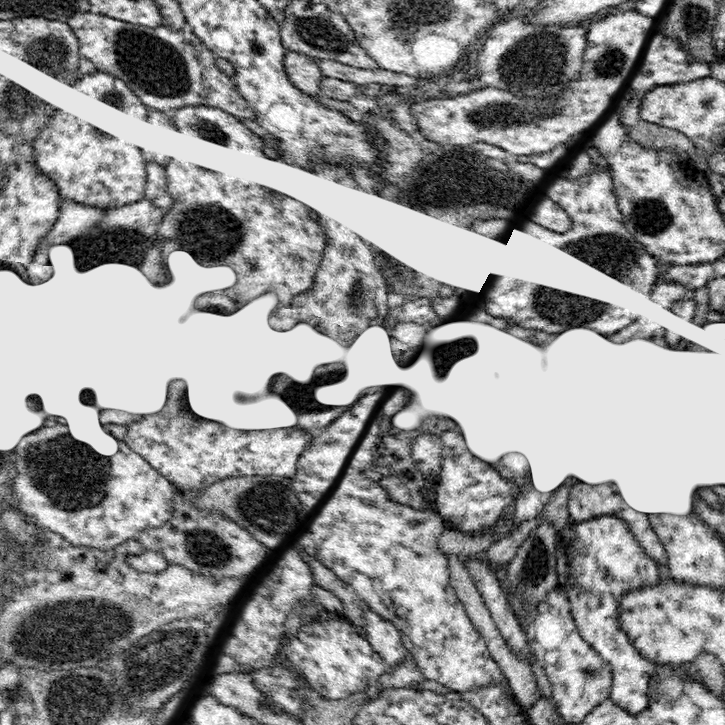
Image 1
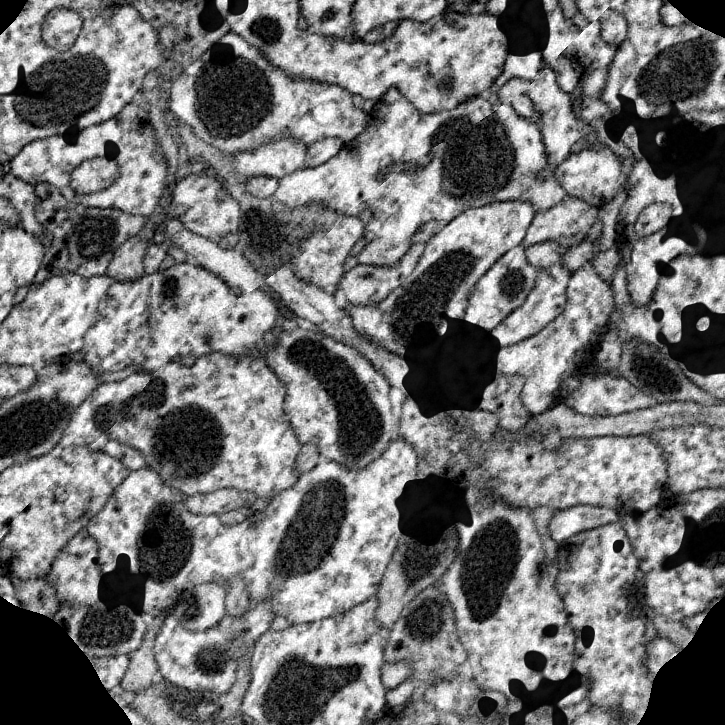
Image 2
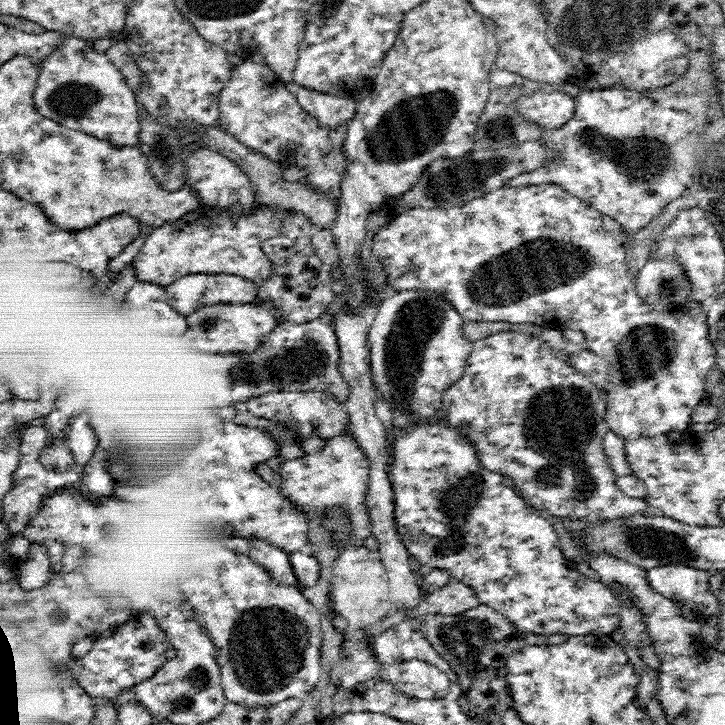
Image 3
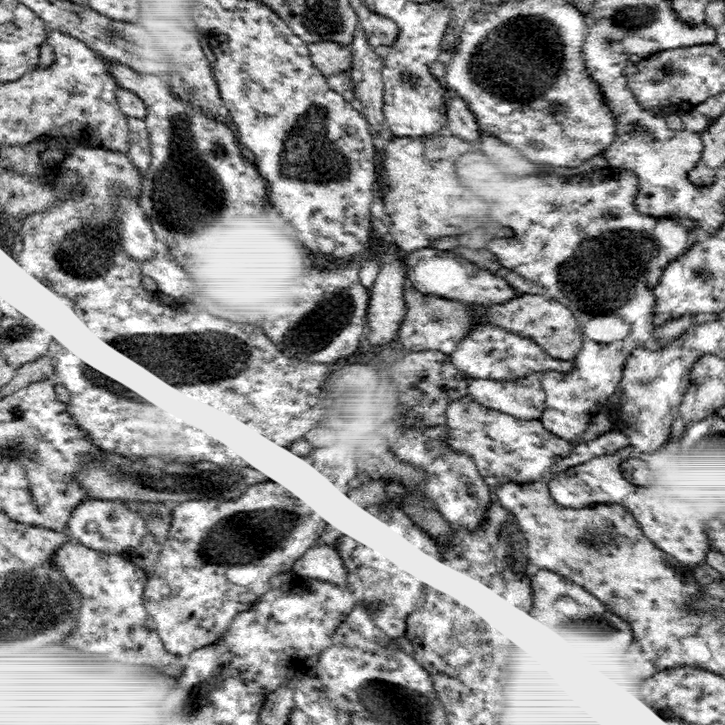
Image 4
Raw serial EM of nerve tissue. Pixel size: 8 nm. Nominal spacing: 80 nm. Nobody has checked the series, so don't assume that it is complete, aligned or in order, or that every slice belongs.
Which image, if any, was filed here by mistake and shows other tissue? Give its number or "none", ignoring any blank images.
none

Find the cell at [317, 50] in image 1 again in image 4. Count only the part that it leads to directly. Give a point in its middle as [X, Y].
[320, 10]

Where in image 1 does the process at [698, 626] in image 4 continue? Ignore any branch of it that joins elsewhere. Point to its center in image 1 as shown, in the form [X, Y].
[597, 566]

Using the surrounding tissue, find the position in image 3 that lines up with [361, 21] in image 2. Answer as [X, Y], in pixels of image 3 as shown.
[124, 618]

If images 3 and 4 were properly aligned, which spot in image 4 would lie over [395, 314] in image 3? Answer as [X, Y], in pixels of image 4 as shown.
[329, 347]

